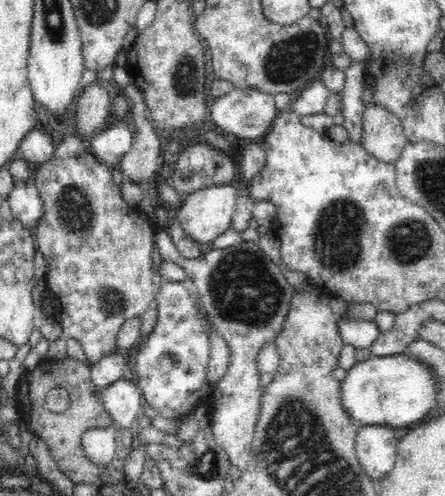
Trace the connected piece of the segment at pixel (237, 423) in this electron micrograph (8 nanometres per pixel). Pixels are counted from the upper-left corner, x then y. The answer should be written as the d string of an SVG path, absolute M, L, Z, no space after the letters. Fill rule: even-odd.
M162 228L155 235L155 248L159 250L163 261L173 261L182 266L192 281L192 284L200 296L200 306L205 308L206 316L219 334L229 342L231 352L231 364L227 368L227 374L213 384L211 392L211 430L215 442L234 465L240 471L245 471L252 456L252 441L254 438L259 408L261 408L261 396L265 394L267 380L263 380L263 372L257 367L257 356L261 346L265 342L273 343L279 332L283 330L283 320L287 316L291 306L291 299L295 289L281 272L279 263L275 263L261 248L258 242L241 241L238 245L225 249L204 250L200 257L187 259L177 250L169 231Z

